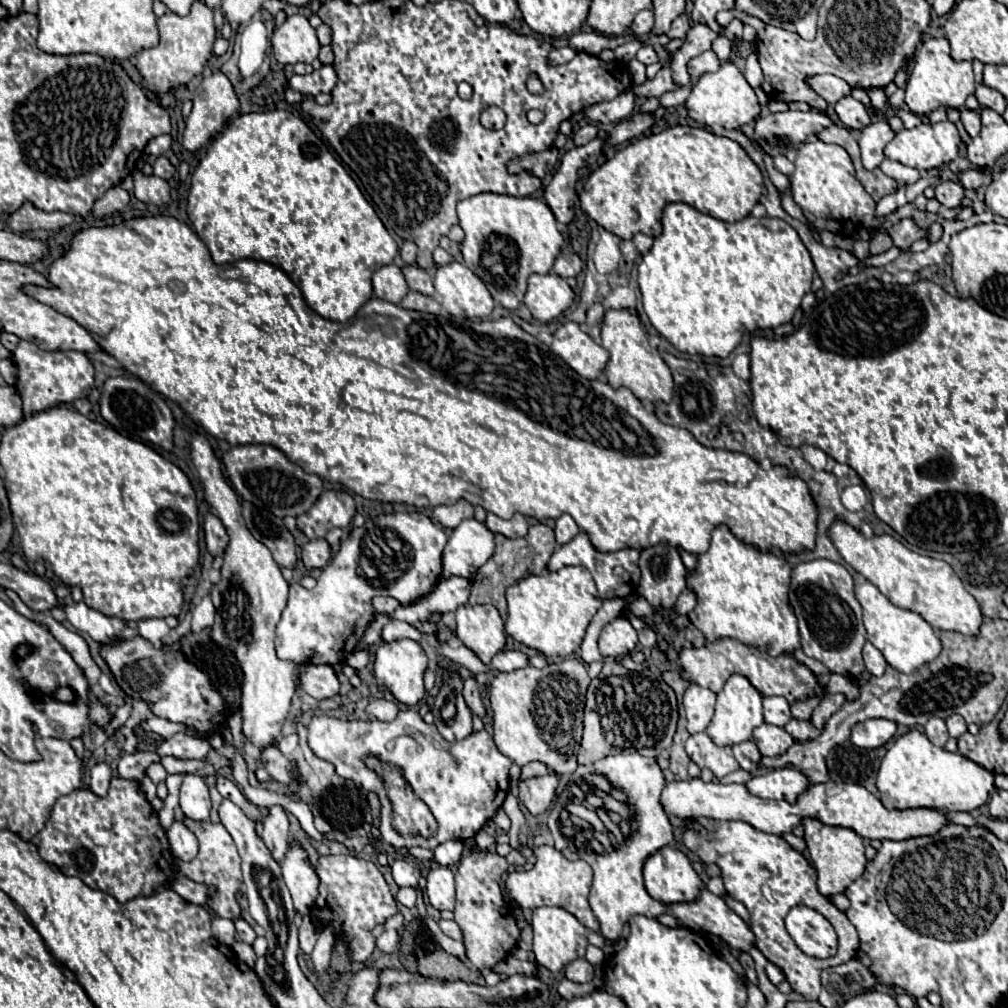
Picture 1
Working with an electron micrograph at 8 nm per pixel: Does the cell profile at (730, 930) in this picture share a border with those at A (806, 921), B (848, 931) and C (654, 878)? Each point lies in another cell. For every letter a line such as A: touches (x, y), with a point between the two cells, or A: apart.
A: apart
B: touches (753, 934)
C: touches (685, 901)

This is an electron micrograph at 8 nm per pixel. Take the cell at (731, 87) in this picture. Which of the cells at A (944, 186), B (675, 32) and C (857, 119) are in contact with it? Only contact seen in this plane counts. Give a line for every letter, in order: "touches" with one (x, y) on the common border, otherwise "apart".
A: apart
B: apart
C: apart

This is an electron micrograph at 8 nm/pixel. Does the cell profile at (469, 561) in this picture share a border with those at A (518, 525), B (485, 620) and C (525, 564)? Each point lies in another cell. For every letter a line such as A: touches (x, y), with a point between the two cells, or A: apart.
A: touches (489, 528)
B: apart
C: touches (489, 558)

